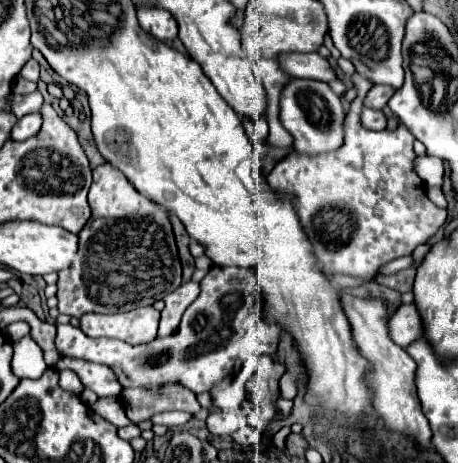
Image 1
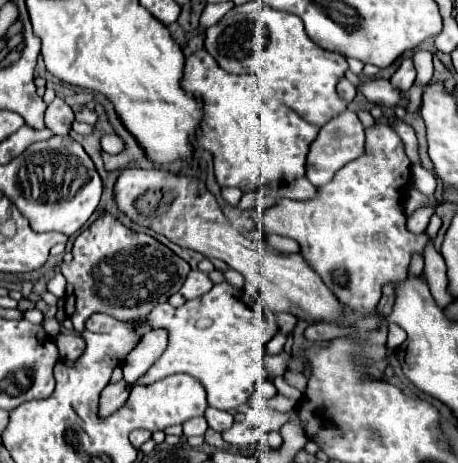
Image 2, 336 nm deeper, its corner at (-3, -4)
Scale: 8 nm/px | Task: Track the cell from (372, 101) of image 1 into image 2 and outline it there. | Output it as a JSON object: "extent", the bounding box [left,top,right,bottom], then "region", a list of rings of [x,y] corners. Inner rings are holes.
{"extent":[391,58,415,92],"region":[[[403,58],[399,70],[391,76],[391,84],[397,86],[401,92],[407,92],[411,88],[411,84],[415,82],[415,66],[413,66],[413,58]]]}

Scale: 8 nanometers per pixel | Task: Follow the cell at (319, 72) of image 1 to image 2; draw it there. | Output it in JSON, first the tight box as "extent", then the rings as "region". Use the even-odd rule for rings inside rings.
{"extent":[359,78,405,106],"region":[[[381,78],[361,84],[359,90],[363,92],[363,96],[369,102],[379,104],[379,106],[397,106],[405,98],[405,94],[401,94],[401,90],[393,88],[389,80],[381,80]]]}

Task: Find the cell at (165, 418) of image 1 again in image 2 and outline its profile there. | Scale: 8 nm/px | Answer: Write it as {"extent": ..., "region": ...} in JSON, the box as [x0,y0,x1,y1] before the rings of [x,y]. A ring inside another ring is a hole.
{"extent":[183,418,207,436],"region":[[[193,418],[191,422],[185,422],[185,424],[183,424],[185,436],[203,436],[205,430],[207,430],[205,418]]]}

